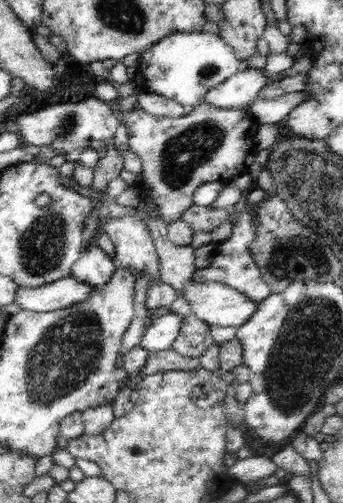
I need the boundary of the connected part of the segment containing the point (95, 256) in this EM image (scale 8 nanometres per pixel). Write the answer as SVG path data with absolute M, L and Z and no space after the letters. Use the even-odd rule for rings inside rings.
M90 244L80 253L79 259L72 265L70 277L90 286L103 287L114 275L116 268L117 262L111 255L104 252L102 248Z

